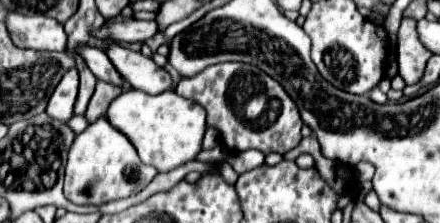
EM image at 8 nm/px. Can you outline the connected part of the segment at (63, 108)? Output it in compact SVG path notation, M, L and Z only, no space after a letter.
M69 69L49 99L47 115L57 121L67 121L73 115L77 89L79 89L79 73L77 69Z

